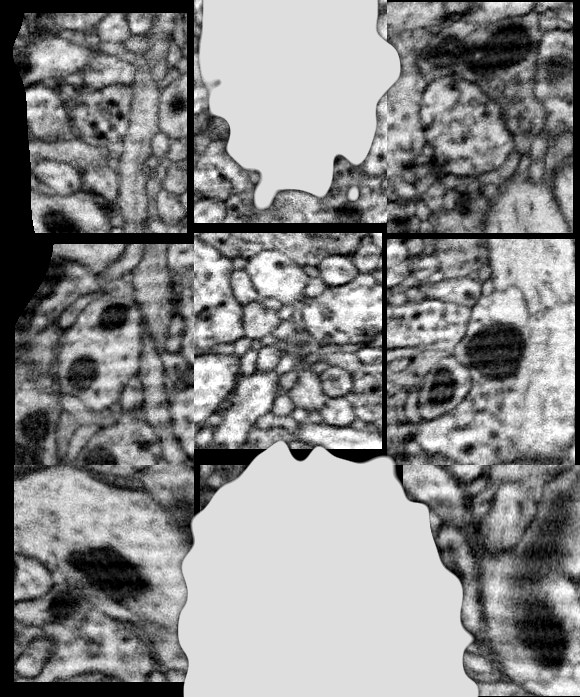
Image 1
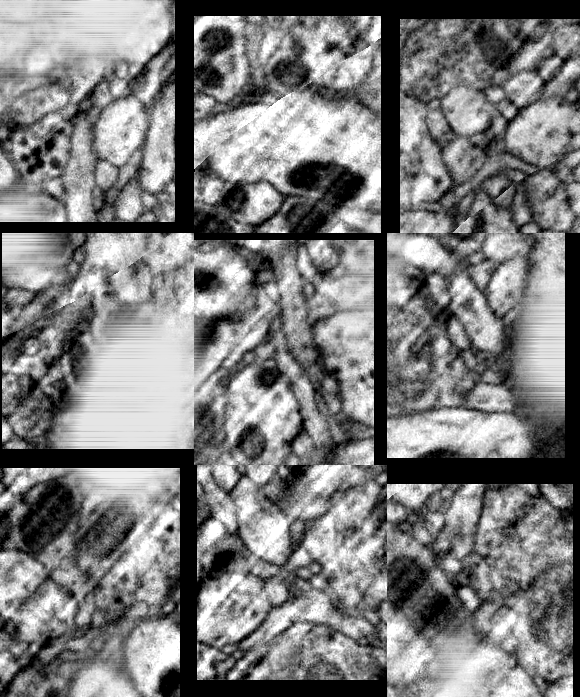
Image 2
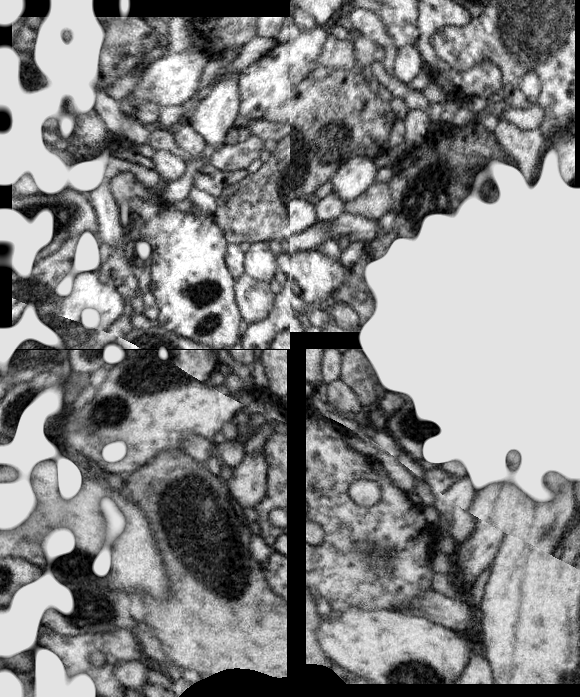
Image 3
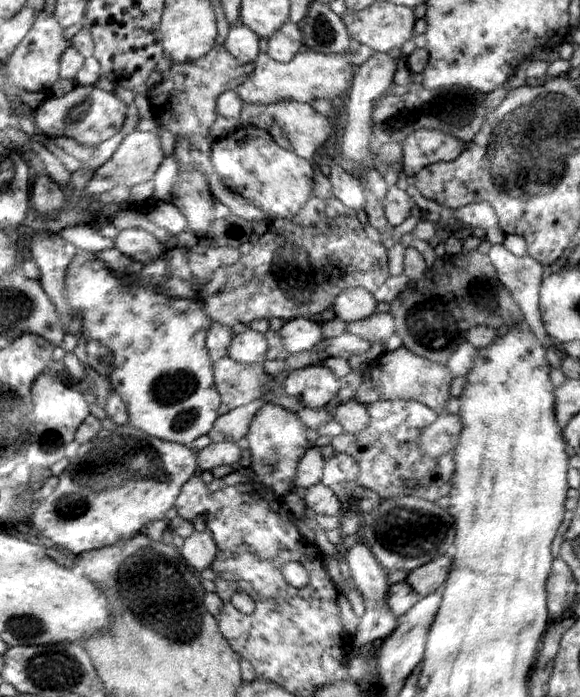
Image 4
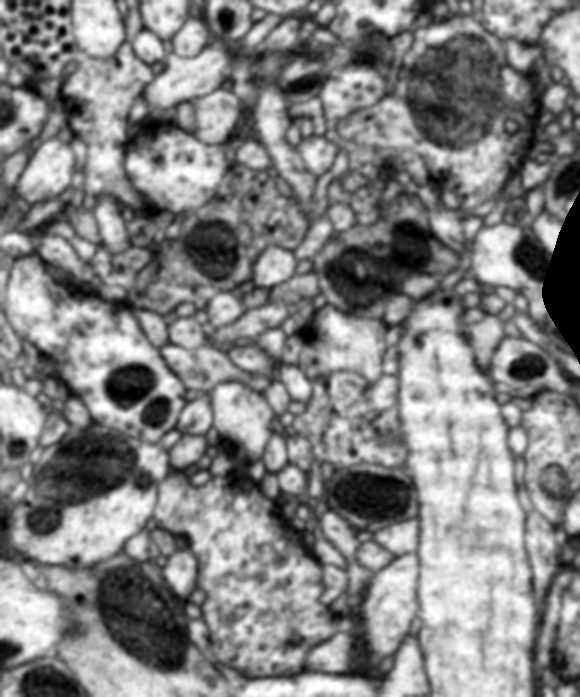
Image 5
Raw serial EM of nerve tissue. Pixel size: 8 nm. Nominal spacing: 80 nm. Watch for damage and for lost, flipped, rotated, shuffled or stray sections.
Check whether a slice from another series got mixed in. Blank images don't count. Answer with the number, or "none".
none

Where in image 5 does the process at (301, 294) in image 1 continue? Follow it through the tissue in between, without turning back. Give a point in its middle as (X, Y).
(188, 332)

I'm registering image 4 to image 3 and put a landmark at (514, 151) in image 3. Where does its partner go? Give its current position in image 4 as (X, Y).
(508, 272)

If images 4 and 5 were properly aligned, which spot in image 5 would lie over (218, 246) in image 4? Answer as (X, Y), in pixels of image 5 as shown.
(128, 249)

